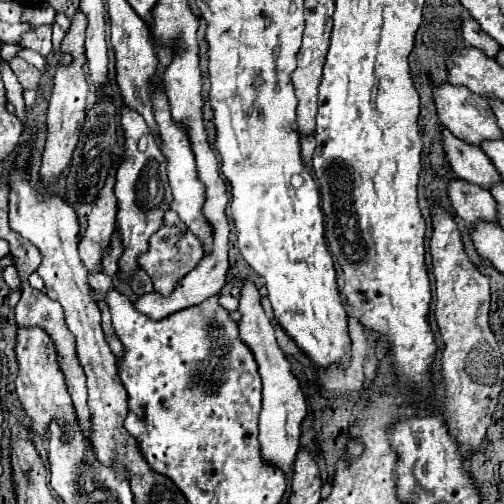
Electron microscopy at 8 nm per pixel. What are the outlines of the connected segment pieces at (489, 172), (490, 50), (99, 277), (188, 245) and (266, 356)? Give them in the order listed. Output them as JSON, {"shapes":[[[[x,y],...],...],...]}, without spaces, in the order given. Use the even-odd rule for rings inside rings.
{"shapes":[[[[442,129],[440,141],[444,147],[446,161],[452,167],[452,171],[456,173],[456,177],[482,185],[484,189],[488,189],[490,185],[500,181],[496,167],[490,163],[490,159],[486,157],[486,153],[480,147],[454,137],[448,129]]],[[[474,19],[462,21],[462,37],[464,37],[464,41],[466,41],[468,45],[472,45],[472,47],[484,51],[484,53],[490,55],[490,57],[494,57],[494,55],[498,53],[498,49],[500,49],[500,45],[498,45],[492,37],[488,37]]],[[[90,273],[90,285],[94,291],[98,291],[98,297],[106,297],[106,293],[110,293],[112,287],[112,277],[104,275],[104,273]]],[[[168,209],[162,227],[158,229],[158,233],[154,233],[154,237],[150,237],[148,251],[138,255],[138,265],[150,275],[154,283],[154,291],[166,297],[176,289],[182,277],[186,277],[192,269],[198,267],[202,257],[204,257],[202,243],[190,233],[190,229],[180,221],[180,217],[172,209]]],[[[244,281],[242,297],[240,297],[240,309],[242,321],[240,321],[240,339],[252,349],[260,377],[262,377],[262,411],[260,411],[260,445],[262,445],[262,457],[276,467],[280,467],[286,475],[292,473],[292,463],[298,453],[298,439],[300,439],[300,425],[306,417],[306,399],[298,385],[298,379],[290,371],[290,363],[280,351],[274,329],[270,325],[270,319],[264,315],[264,309],[260,305],[258,289],[252,281]]]]}

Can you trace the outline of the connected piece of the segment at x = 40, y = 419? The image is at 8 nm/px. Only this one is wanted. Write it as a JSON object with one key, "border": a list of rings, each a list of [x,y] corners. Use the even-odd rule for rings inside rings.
{"border":[[[18,327],[16,335],[16,359],[18,359],[18,375],[16,375],[16,393],[20,403],[24,405],[28,417],[34,421],[32,429],[38,435],[46,435],[48,425],[56,419],[62,425],[74,423],[74,405],[70,393],[66,389],[66,379],[62,377],[62,369],[58,365],[58,353],[50,335],[40,327]]]}

